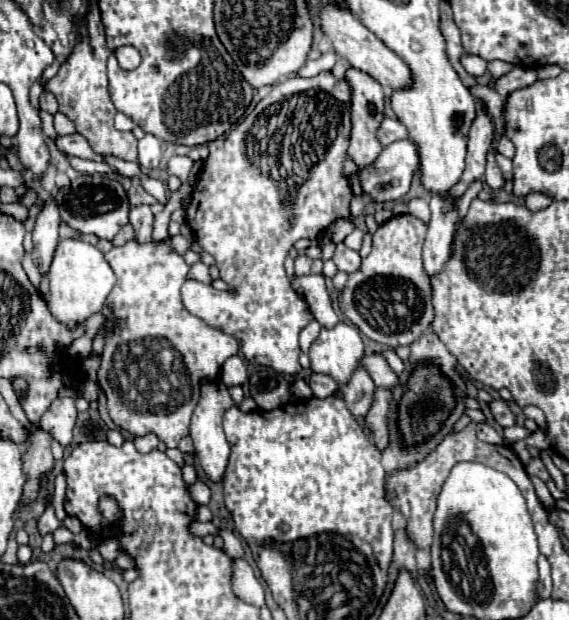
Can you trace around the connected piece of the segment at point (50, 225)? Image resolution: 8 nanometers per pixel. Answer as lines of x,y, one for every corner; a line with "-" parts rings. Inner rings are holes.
56,199
46,203
42,207
42,211
38,213
38,217
36,217
34,231
32,231
32,237
34,237
32,257
34,257
34,263
40,269
40,273
46,273
50,269
54,249
56,249
56,245
60,241
60,237
58,237
60,221
62,219
60,219
60,211
58,211
58,205
56,205

